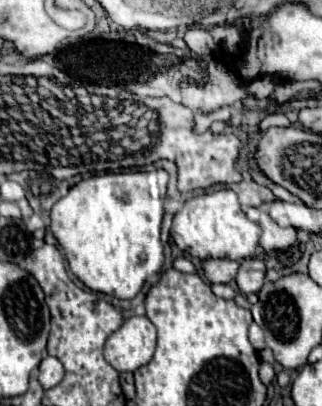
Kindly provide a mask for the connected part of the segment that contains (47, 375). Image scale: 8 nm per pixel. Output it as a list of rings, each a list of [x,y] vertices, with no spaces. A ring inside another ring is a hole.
[[[44,356],[40,362],[40,368],[38,368],[38,380],[40,380],[42,388],[44,390],[54,388],[62,378],[64,378],[64,368],[62,368],[60,360],[54,356]]]

